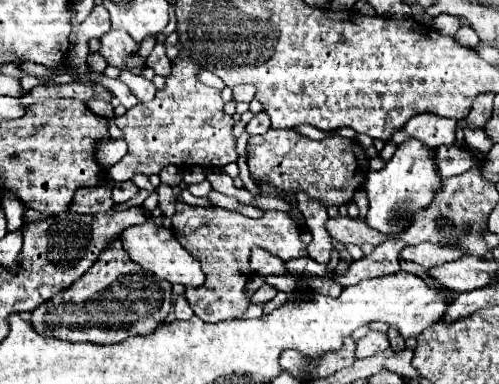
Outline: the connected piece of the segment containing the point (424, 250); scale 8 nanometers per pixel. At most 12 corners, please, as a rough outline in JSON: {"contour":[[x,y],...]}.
{"contour":[[432,243],[404,247],[402,261],[424,269],[462,257],[458,247]]}

